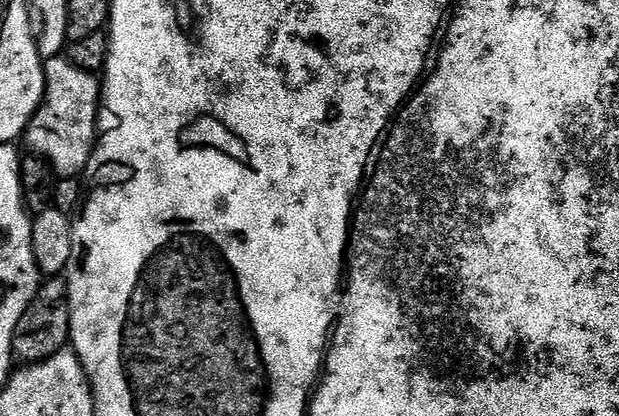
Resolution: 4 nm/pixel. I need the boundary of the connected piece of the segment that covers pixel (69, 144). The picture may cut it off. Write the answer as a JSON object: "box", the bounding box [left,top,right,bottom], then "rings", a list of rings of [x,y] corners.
{"box":[26,56,102,178],"rings":[[[67,56],[49,57],[44,61],[44,99],[36,109],[32,122],[28,124],[26,138],[33,154],[44,158],[52,167],[52,172],[57,178],[79,178],[88,168],[88,160],[92,157],[92,151],[96,148],[98,140],[98,128],[96,129],[96,109],[102,105],[102,85],[97,74],[87,73],[74,63],[70,63]]]}

